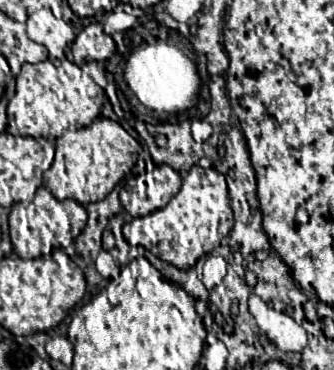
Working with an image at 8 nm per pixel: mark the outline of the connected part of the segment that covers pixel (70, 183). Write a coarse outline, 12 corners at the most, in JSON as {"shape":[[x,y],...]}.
{"shape":[[97,118],[67,130],[43,186],[57,200],[103,200],[139,143]]}

